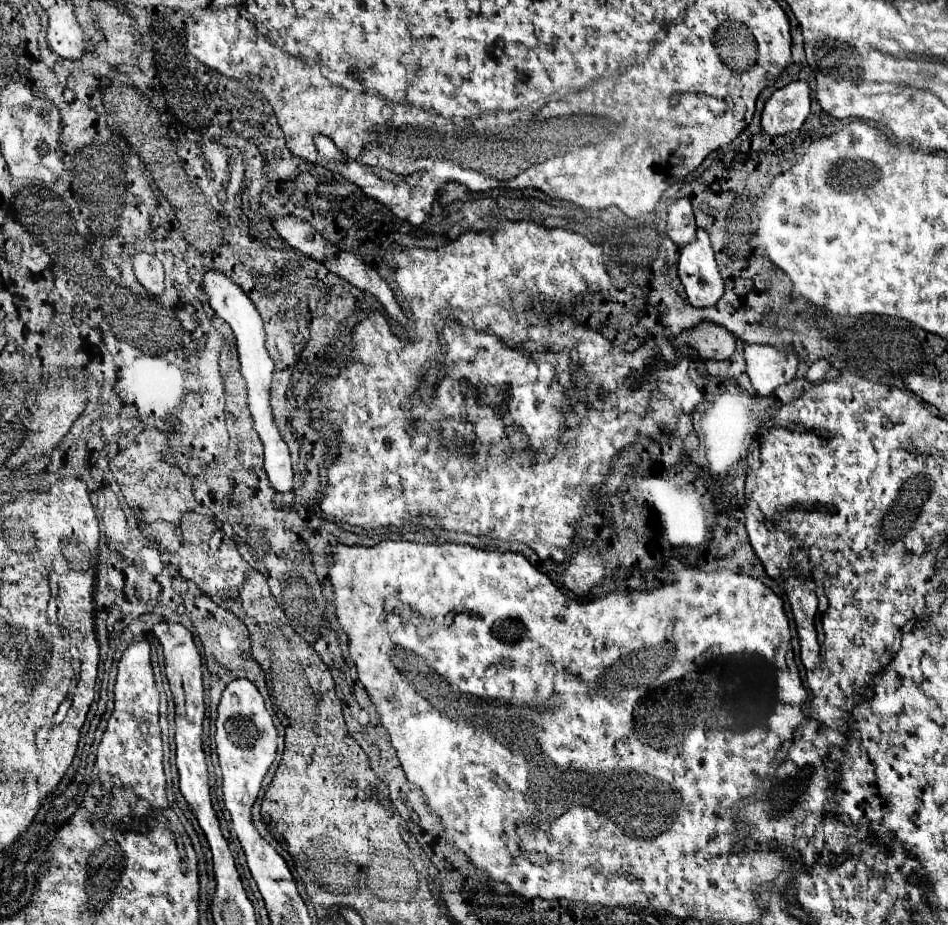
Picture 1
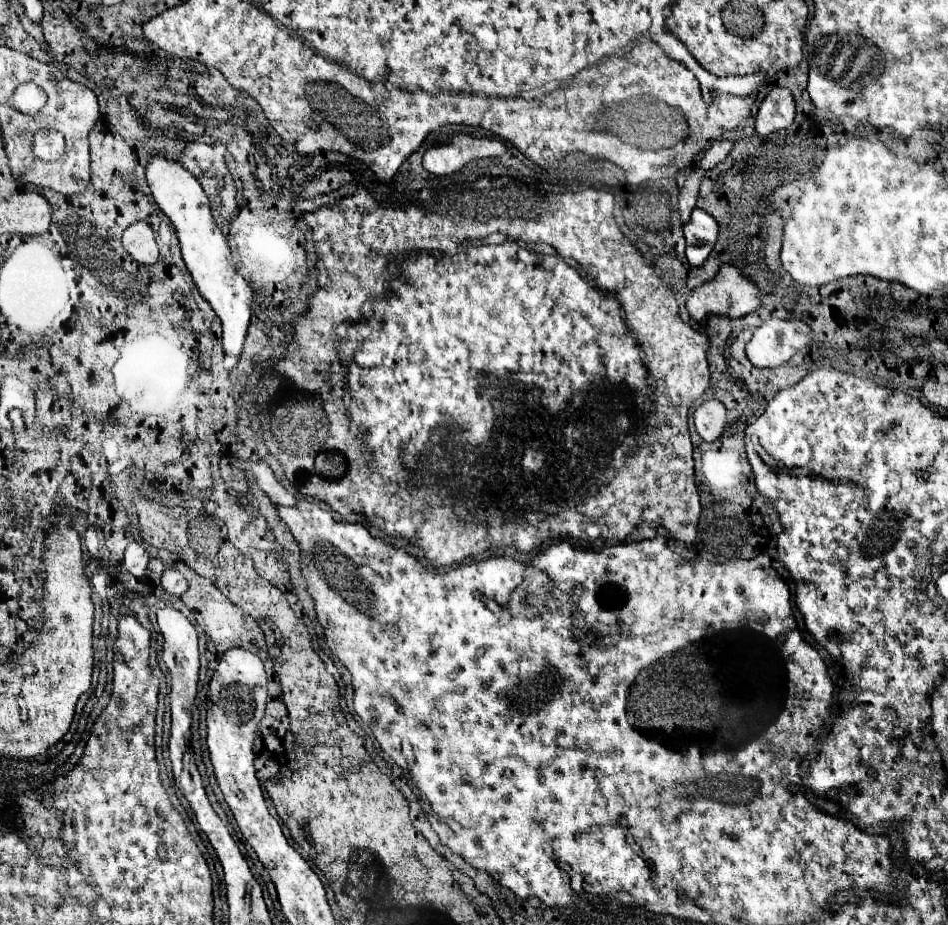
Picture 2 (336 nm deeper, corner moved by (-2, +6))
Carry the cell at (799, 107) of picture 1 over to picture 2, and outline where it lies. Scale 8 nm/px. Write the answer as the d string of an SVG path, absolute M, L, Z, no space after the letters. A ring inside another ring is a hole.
M775 86L761 102L759 114L755 118L755 130L759 136L767 136L777 130L785 130L793 124L795 100L789 88Z

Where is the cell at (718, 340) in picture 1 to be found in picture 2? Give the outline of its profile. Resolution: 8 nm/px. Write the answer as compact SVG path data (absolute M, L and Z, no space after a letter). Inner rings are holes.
M723 266L719 270L719 274L715 276L715 280L705 282L703 286L695 288L689 298L687 298L687 312L695 322L703 322L707 316L725 316L725 318L743 318L751 312L755 312L759 308L759 290L757 286L747 280L737 268L731 266Z

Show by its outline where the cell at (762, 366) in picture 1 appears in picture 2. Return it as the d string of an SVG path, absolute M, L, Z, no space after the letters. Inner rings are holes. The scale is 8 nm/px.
M765 320L747 344L747 358L757 368L785 364L797 350L811 344L811 330L803 320Z

